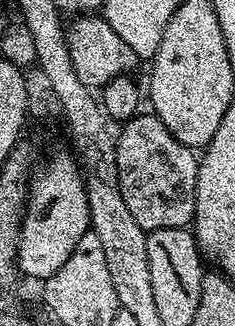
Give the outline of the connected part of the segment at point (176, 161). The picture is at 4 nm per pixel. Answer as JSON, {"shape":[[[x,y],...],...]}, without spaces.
{"shape":[[[154,113],[137,114],[122,124],[115,148],[121,198],[133,221],[145,232],[187,227],[194,220],[197,201],[199,159],[196,152],[181,145]]]}

